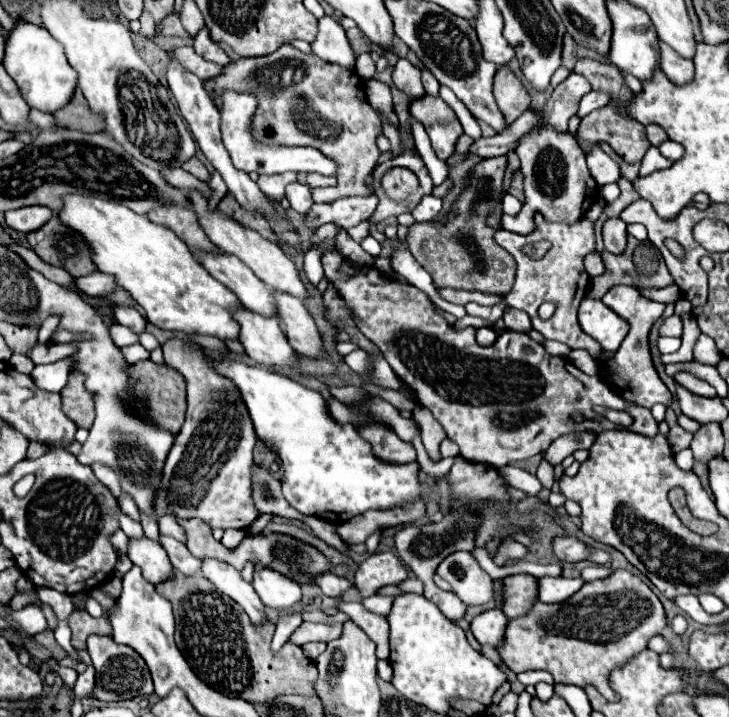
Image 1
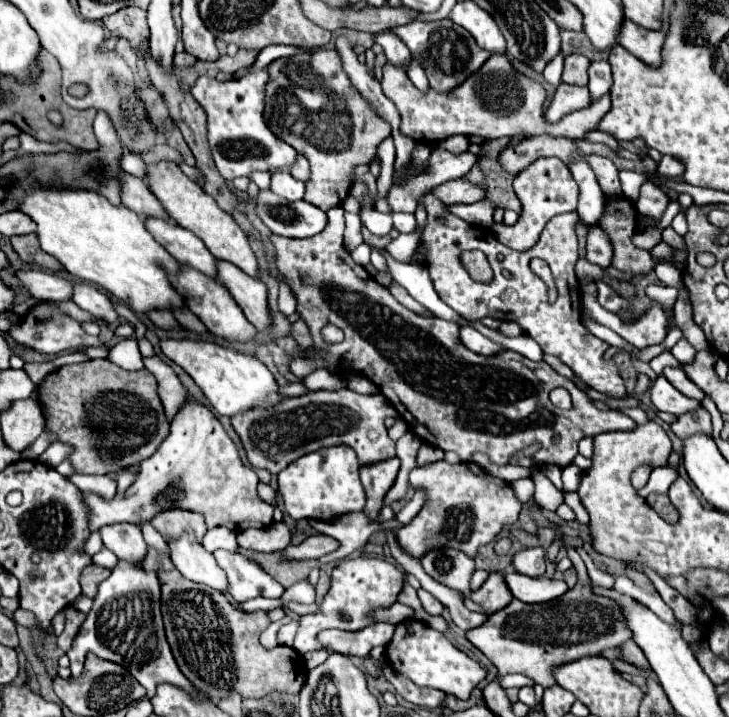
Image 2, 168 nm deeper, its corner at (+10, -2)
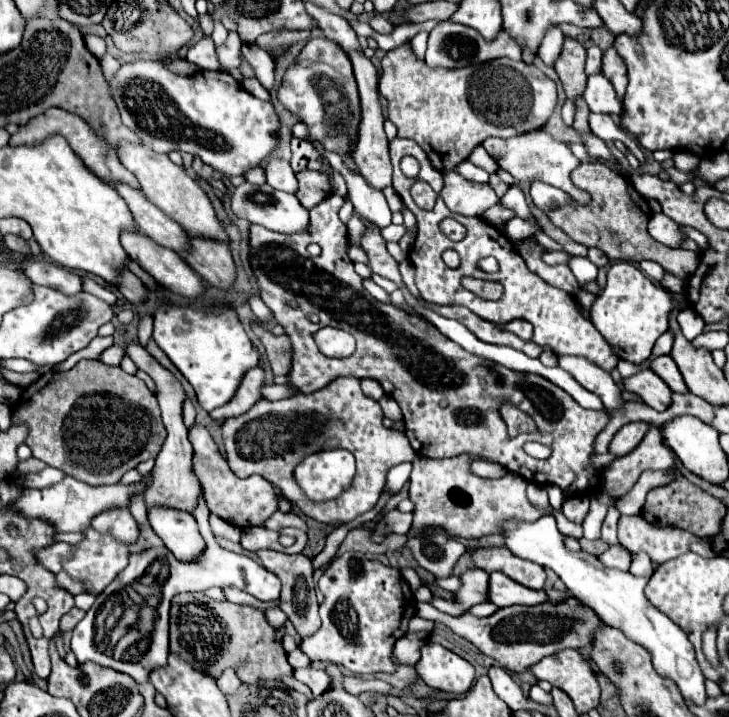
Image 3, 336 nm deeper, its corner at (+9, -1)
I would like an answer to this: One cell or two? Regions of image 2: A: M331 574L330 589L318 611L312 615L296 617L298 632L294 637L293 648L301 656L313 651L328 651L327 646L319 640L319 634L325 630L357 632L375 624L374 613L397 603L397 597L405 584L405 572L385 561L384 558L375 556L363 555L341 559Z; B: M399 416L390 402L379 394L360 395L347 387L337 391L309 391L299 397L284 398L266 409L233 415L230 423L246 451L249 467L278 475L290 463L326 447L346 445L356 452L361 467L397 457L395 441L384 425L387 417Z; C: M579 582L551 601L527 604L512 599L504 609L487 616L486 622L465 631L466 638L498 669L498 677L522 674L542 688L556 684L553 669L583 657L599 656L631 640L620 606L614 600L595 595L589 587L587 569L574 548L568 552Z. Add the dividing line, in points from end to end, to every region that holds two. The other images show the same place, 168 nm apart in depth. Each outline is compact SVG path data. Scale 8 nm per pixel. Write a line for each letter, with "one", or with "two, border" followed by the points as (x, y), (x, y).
A: one
B: one
C: one

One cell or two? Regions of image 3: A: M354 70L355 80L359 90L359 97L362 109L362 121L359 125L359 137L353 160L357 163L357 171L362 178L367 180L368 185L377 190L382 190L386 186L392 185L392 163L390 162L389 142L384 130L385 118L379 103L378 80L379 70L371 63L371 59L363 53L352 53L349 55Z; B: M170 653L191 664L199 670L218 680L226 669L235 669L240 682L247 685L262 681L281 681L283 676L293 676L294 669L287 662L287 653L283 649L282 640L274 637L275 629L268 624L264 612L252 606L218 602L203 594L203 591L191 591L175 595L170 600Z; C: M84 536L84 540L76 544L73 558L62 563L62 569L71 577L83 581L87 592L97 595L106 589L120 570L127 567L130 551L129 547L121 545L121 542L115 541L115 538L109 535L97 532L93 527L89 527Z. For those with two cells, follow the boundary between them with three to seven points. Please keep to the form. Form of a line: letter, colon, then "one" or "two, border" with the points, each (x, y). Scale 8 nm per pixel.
A: one
B: one
C: one

